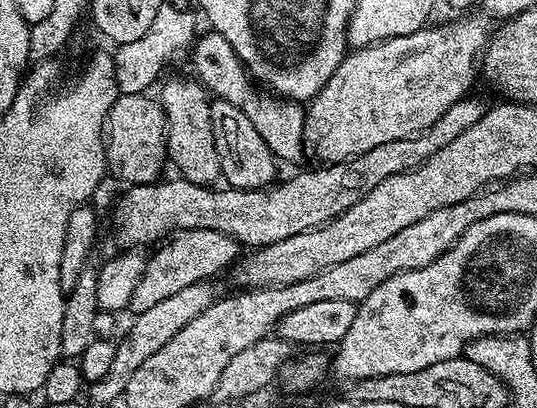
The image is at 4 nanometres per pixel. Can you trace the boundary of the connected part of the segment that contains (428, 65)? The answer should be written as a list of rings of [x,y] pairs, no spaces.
[[[478,17],[472,23],[447,23],[444,27],[428,26],[426,29],[417,33],[409,33],[405,37],[393,37],[386,39],[384,43],[375,43],[371,47],[363,47],[352,50],[344,55],[341,65],[337,65],[337,69],[333,73],[333,77],[329,77],[329,81],[319,90],[319,94],[310,100],[309,106],[305,111],[305,139],[315,150],[317,158],[321,159],[324,164],[346,163],[347,160],[357,157],[361,153],[369,153],[369,149],[374,149],[377,145],[385,145],[385,141],[397,141],[398,139],[409,139],[412,135],[418,135],[429,125],[436,123],[440,117],[447,112],[454,103],[464,98],[468,94],[467,91],[474,81],[475,75],[477,79],[477,60],[482,56],[492,34],[493,27],[486,18]]]

